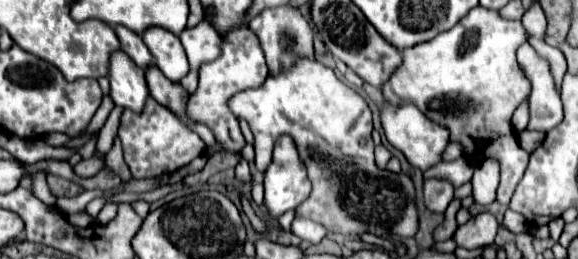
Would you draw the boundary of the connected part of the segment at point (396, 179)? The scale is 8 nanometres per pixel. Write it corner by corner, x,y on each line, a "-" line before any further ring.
300,56
290,68
284,68
276,76
268,76
266,82
258,88
244,90
230,98
230,110
236,118
244,118
250,124
254,134
256,150
256,168
266,170
272,160
272,146
278,136
288,134
296,140
300,156
308,168
312,182
310,198
296,208
296,216
310,218
328,226
330,232
342,234
360,234
372,232
376,236
414,236
418,230
418,214
414,204
414,184
406,174
382,172
374,164
374,142
372,142
372,114
368,104
360,94
350,90
340,82
328,66
318,58

